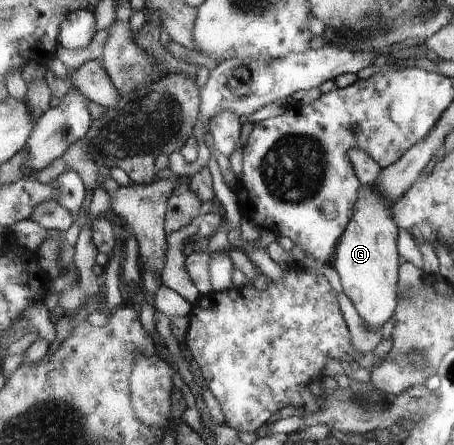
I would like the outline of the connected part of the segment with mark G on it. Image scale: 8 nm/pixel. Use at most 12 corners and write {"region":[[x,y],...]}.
{"region":[[364,187],[330,263],[365,325],[397,305],[397,227]]}

